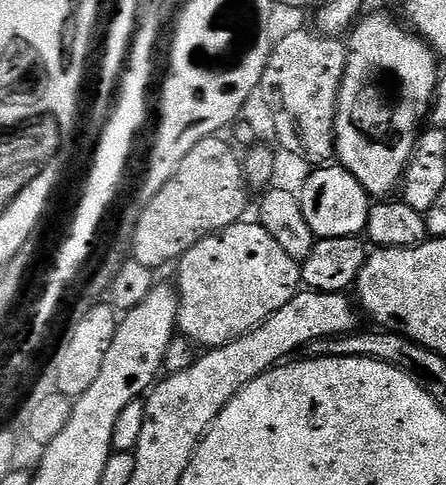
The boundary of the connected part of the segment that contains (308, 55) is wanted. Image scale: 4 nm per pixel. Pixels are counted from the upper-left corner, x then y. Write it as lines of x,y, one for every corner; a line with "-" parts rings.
294,29
275,40
260,93
266,96
270,113
274,116
277,144
282,144
292,156
311,161
311,166
321,167
333,162
336,157
336,111
340,83
344,79
347,42
311,29

